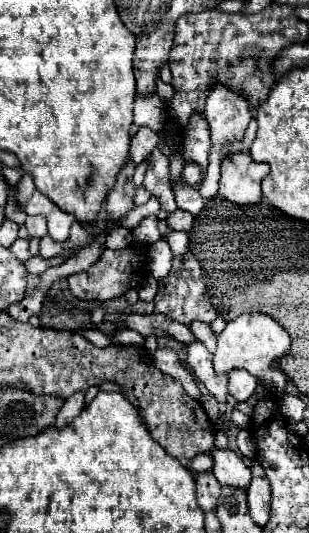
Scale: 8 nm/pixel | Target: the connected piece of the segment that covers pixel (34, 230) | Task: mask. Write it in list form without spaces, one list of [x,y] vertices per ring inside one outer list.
[[[28,217],[26,219],[26,229],[28,229],[30,237],[40,237],[40,239],[48,233],[44,217]]]

